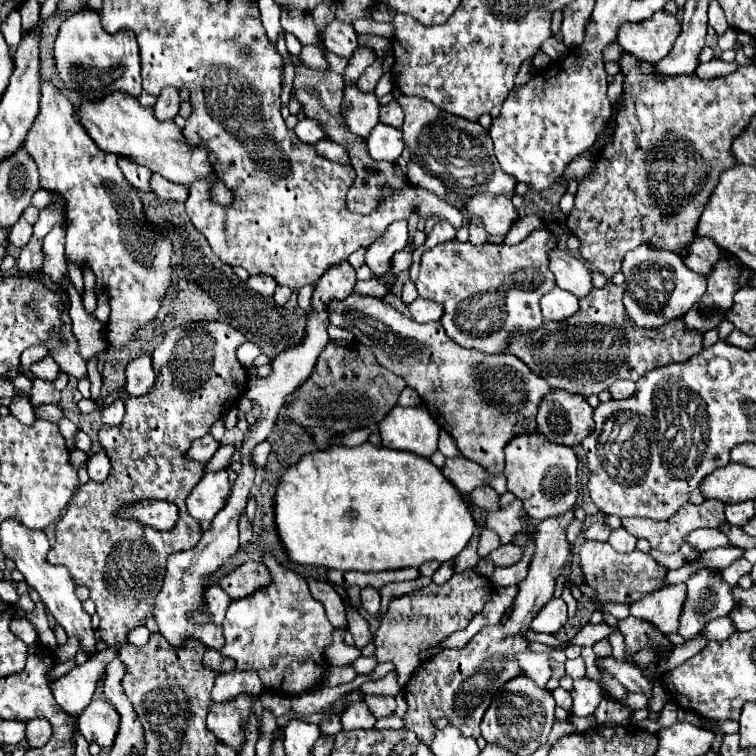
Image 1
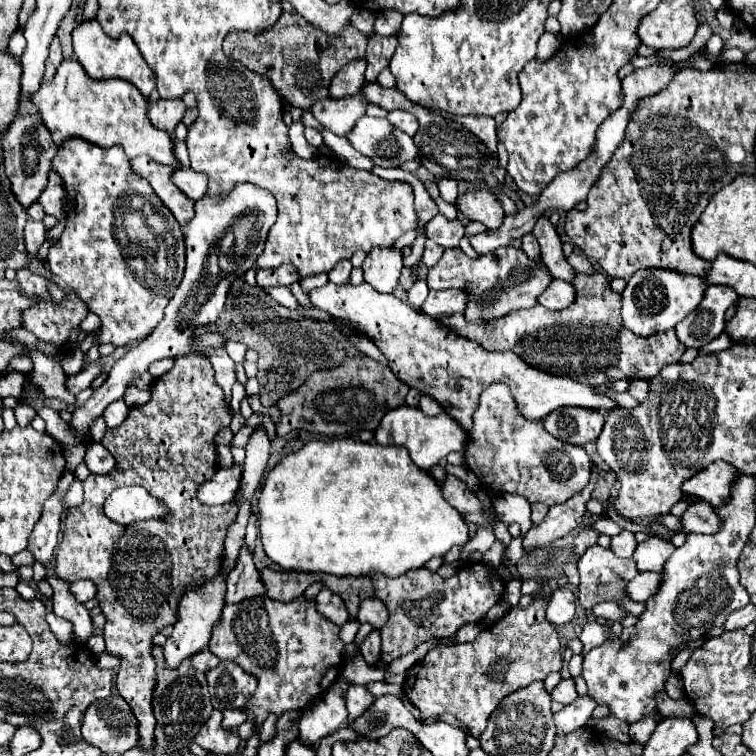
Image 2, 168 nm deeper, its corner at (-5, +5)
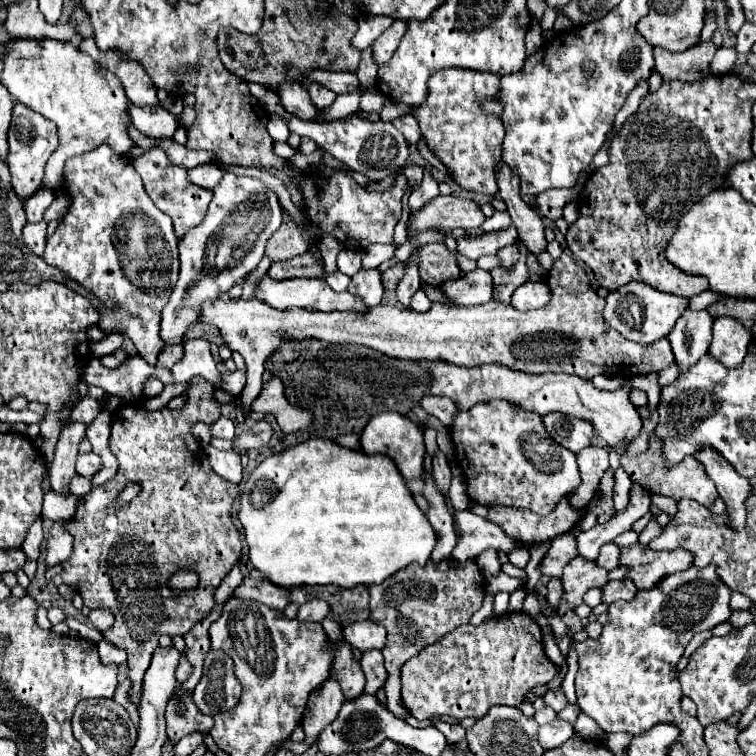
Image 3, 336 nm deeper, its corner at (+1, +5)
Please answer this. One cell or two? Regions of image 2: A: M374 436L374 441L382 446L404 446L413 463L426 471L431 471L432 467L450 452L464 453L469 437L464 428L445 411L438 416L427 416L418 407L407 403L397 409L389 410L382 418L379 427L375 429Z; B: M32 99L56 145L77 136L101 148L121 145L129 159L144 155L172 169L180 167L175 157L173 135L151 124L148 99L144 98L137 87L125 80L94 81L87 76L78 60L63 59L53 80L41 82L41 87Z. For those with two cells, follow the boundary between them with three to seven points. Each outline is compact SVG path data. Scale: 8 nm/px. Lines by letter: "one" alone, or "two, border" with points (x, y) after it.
A: one
B: one

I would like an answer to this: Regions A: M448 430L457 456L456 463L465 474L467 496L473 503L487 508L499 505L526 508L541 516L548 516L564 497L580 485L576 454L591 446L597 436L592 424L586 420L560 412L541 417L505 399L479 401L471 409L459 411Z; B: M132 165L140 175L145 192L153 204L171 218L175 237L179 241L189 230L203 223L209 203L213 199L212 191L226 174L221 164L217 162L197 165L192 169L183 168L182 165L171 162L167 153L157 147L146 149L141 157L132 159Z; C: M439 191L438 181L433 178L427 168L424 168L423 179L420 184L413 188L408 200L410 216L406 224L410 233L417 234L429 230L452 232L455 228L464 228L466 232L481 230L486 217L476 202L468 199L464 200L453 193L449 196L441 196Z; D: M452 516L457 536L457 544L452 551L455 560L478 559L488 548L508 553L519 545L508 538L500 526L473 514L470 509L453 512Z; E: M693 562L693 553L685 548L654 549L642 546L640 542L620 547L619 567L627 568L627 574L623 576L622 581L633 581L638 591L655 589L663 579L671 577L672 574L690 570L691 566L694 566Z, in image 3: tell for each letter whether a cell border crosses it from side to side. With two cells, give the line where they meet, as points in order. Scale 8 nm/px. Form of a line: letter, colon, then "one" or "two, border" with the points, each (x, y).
A: two, border (542, 417), (542, 424), (546, 431), (558, 443), (575, 455)
B: two, border (188, 169), (188, 177), (193, 182), (211, 191)
C: two, border (439, 195), (424, 204), (410, 213)
D: one
E: one

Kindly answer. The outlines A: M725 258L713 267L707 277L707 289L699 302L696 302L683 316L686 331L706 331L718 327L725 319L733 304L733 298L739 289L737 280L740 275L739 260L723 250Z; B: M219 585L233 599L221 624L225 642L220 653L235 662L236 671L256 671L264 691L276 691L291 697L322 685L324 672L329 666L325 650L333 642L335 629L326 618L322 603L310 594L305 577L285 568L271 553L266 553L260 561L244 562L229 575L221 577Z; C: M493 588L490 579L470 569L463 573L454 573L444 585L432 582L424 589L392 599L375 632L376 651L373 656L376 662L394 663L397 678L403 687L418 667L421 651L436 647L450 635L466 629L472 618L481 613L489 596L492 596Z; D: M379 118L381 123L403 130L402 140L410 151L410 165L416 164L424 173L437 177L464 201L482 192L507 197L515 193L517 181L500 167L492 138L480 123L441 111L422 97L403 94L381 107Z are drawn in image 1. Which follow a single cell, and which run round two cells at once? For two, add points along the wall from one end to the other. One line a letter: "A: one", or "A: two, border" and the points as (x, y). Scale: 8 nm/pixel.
A: one
B: two, border (260, 561), (269, 571), (270, 582), (247, 596), (233, 600)
C: one
D: two, border (394, 100), (404, 115), (402, 128)

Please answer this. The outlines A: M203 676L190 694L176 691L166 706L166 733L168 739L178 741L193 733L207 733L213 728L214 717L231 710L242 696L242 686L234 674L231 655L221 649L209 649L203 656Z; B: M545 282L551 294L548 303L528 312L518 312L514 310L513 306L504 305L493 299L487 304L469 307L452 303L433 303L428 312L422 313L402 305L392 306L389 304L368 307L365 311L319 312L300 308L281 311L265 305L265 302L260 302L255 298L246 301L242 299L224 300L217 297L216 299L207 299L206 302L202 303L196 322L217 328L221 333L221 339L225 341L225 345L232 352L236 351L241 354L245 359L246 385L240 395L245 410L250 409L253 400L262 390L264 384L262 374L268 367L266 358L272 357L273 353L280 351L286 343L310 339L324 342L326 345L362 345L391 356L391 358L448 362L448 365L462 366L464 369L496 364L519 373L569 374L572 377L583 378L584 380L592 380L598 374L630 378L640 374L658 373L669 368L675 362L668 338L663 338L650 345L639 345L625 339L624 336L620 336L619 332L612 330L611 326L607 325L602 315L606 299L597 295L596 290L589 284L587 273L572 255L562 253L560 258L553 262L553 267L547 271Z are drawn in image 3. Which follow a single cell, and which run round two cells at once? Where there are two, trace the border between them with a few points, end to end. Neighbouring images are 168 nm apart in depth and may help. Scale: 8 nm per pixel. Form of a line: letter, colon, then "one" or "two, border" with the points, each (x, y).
A: two, border (190, 693), (196, 707), (201, 712), (213, 717)
B: one

